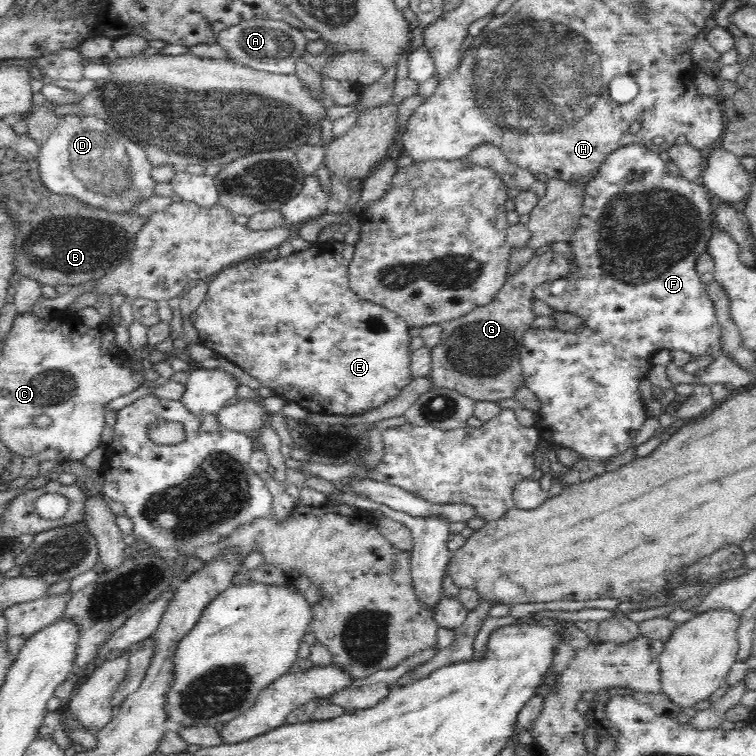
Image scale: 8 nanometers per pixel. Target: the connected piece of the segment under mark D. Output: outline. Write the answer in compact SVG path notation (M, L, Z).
M68 114L61 118L56 129L40 145L39 173L42 183L54 194L70 196L86 205L98 207L117 213L126 214L134 205L156 196L154 189L158 183L169 183L176 175L177 169L170 164L154 169L148 160L146 151L127 136L113 130L107 123L96 117L82 117Z

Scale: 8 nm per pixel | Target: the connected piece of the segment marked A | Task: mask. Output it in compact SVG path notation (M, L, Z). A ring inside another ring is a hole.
M252 19L224 29L218 36L218 43L233 63L271 74L296 75L296 62L306 52L308 40L302 30L283 20Z

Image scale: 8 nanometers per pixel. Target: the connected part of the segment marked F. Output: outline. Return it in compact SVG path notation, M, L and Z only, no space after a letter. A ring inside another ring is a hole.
M629 144L625 147L618 147L614 152L611 152L596 169L596 176L585 186L579 225L569 240L572 256L574 256L574 264L572 263L569 268L569 277L556 277L556 280L544 281L533 288L534 298L542 300L558 312L570 312L570 314L582 318L582 326L576 328L574 332L562 332L562 330L553 330L552 328L528 330L523 336L521 347L517 350L522 367L523 385L534 392L540 400L540 408L536 412L533 427L538 430L540 437L548 444L559 444L561 447L570 448L579 456L575 465L569 467L569 471L563 476L565 487L604 474L606 469L610 469L606 466L610 458L618 456L620 452L624 452L634 445L634 438L636 438L640 426L647 419L646 409L638 388L640 388L640 382L646 378L648 371L653 366L651 358L655 352L659 350L684 350L693 359L700 358L700 356L713 356L715 359L721 353L722 343L720 340L723 336L720 324L717 322L714 303L708 296L705 284L700 280L698 271L696 271L697 260L700 258L700 254L704 254L708 250L708 242L715 233L713 229L715 200L708 194L704 186L700 182L691 182L682 176L668 174L666 163L658 157L658 153L648 150L641 144Z

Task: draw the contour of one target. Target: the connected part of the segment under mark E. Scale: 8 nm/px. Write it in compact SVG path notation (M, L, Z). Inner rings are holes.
M329 240L325 242L316 241L310 244L309 248L302 251L295 251L288 256L280 256L272 261L260 262L257 257L248 258L241 263L236 263L230 267L223 268L217 275L209 279L208 290L205 299L200 306L191 314L190 319L199 333L199 342L211 348L218 356L222 356L248 372L250 376L261 382L262 387L274 390L275 395L279 395L286 401L298 403L311 413L335 414L338 416L357 416L373 408L378 408L391 398L398 396L398 393L414 378L410 374L411 352L409 344L408 325L394 312L374 304L372 301L360 298L348 285L349 266L355 252L355 245L344 241Z

